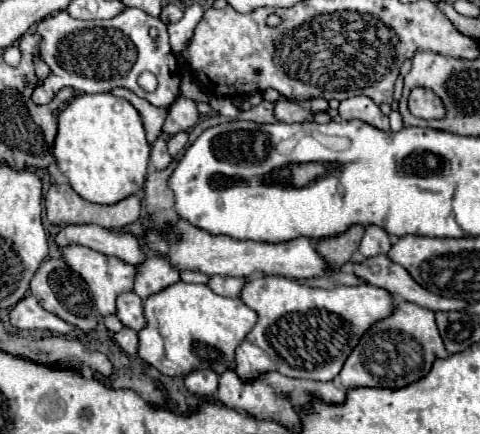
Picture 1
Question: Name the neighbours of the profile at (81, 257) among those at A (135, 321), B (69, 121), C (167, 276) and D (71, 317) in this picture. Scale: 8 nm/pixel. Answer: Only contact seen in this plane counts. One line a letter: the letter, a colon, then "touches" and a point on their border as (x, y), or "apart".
A: touches (117, 296)
B: apart
C: touches (134, 277)
D: touches (84, 282)

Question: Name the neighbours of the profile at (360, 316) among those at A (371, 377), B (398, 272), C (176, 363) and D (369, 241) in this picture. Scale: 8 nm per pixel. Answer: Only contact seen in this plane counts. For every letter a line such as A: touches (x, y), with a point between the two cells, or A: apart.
A: touches (362, 335)
B: touches (380, 288)
C: touches (248, 331)
D: apart

